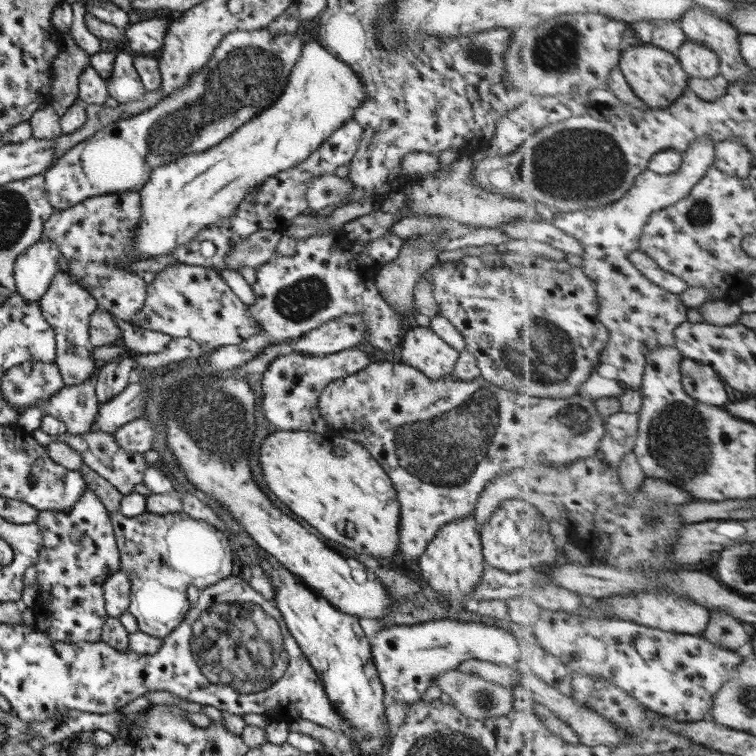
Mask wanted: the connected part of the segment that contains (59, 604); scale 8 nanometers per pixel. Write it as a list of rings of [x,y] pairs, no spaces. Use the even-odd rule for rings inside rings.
[[[85,488],[83,494],[79,497],[79,500],[68,509],[64,509],[62,512],[58,511],[38,511],[36,516],[36,527],[41,531],[41,549],[39,549],[37,560],[34,564],[36,570],[35,585],[38,590],[38,598],[35,605],[32,607],[32,616],[34,620],[33,627],[45,633],[51,640],[66,641],[67,644],[75,644],[76,641],[80,642],[95,642],[100,640],[101,627],[104,620],[107,617],[107,613],[104,609],[103,589],[102,584],[108,576],[111,576],[115,571],[119,570],[119,550],[115,545],[113,537],[113,531],[111,530],[111,523],[109,523],[106,508],[99,502],[97,495],[92,490]]]

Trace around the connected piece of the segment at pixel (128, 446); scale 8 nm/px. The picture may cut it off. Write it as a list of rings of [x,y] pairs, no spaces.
[[[139,417],[117,427],[112,436],[119,448],[129,453],[143,454],[150,450],[155,434],[156,430],[154,430],[152,424]]]

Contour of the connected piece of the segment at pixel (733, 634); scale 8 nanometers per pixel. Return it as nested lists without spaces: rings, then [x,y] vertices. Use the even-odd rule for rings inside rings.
[[[712,610],[710,623],[703,635],[716,645],[736,651],[743,644],[751,643],[752,632],[747,632],[747,626],[735,615]]]

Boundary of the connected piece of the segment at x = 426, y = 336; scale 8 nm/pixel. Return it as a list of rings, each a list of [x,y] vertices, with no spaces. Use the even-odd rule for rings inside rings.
[[[411,325],[404,331],[399,350],[400,362],[422,372],[431,380],[450,375],[458,352],[431,329]]]

